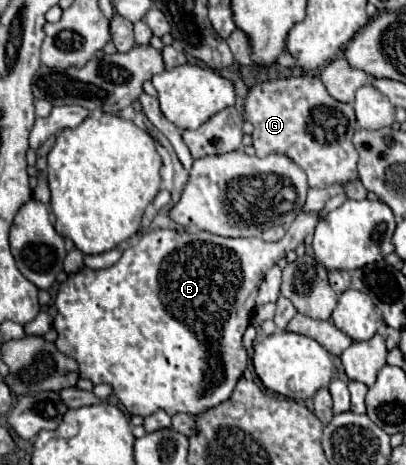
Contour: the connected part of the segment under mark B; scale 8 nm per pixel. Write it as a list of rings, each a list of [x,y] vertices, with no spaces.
[[[300,212],[296,216],[296,220],[290,224],[290,228],[286,230],[284,238],[278,242],[264,242],[262,238],[224,238],[224,236],[216,236],[210,232],[176,232],[176,230],[150,230],[146,232],[140,242],[128,250],[124,250],[122,258],[104,270],[92,270],[92,268],[82,268],[78,274],[70,274],[66,282],[60,284],[58,296],[56,296],[56,318],[54,318],[54,330],[58,332],[58,340],[56,346],[58,350],[62,350],[64,354],[74,356],[74,360],[80,364],[80,374],[82,378],[92,380],[94,384],[100,382],[108,382],[114,388],[114,396],[126,406],[126,410],[130,414],[140,414],[142,418],[154,414],[156,410],[164,410],[166,414],[176,414],[176,412],[186,412],[190,416],[200,414],[206,408],[214,408],[218,404],[222,404],[224,400],[230,398],[236,382],[242,378],[242,372],[246,370],[246,350],[242,346],[242,334],[250,324],[250,314],[252,314],[252,298],[258,292],[258,286],[266,274],[266,270],[270,270],[270,266],[274,266],[280,258],[286,256],[286,252],[296,250],[304,238],[316,228],[316,224],[320,222],[320,212]]]

